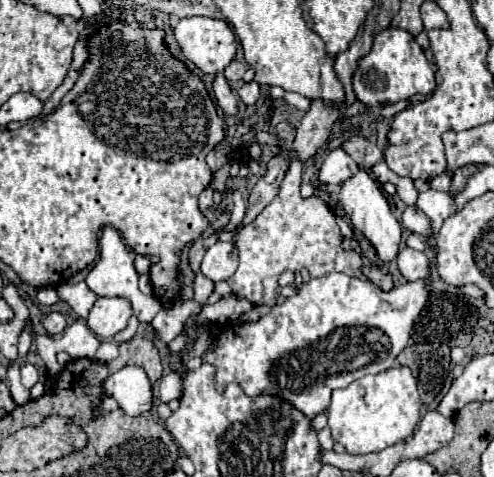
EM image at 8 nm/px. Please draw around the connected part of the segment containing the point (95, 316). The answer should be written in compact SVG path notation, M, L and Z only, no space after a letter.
M112 297L112 299L98 299L90 311L90 317L86 319L88 321L88 327L98 335L98 337L104 337L104 339L112 339L116 333L120 333L128 319L132 315L132 307L126 299L120 299L120 297Z

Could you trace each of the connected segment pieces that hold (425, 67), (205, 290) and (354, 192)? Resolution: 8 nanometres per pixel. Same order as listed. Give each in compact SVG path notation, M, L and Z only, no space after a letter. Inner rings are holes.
M388 27L374 35L370 53L358 61L358 67L352 77L352 85L354 85L356 97L368 107L398 103L416 93L430 95L436 89L434 71L422 47L416 43L412 33L398 27Z
M198 273L196 279L194 279L194 297L192 299L196 303L200 303L200 307L204 307L208 303L208 297L212 293L212 287L214 287L214 283L210 279L204 279L202 273Z
M364 169L358 171L358 175L354 175L350 181L342 183L342 191L340 191L340 203L348 215L348 219L352 221L352 227L356 233L362 233L364 239L370 241L370 245L376 249L376 255L384 261L390 263L396 259L398 255L398 247L400 247L400 235L402 235L402 227L396 221L396 217L390 211L390 205L386 201L386 197L382 195L378 183L372 179L372 175Z

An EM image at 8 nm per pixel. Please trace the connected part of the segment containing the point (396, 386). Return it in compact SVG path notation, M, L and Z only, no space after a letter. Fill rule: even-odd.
M396 367L380 375L366 375L346 389L332 393L328 407L328 427L332 439L346 447L350 455L368 455L406 441L420 421L420 397L416 379L408 367Z

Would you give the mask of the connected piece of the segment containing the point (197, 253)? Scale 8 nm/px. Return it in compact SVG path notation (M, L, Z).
M224 229L214 231L212 235L200 237L200 239L196 239L196 241L192 243L192 247L190 247L190 251L188 251L188 265L190 265L190 269L194 271L194 275L198 273L198 265L200 265L200 261L202 261L202 257L204 257L206 249L208 249L210 245L214 245L216 241L220 241L220 233L222 233L222 231L224 231Z

